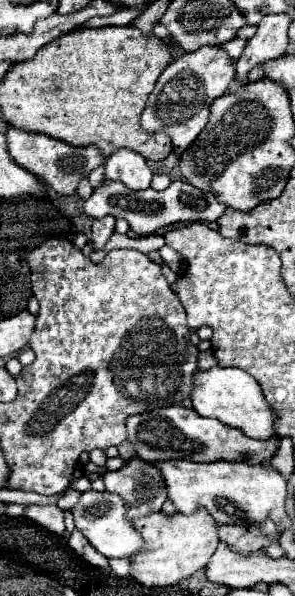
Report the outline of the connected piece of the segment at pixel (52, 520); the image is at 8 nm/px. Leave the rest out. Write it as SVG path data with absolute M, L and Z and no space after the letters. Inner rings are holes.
M26 505L24 517L34 521L36 525L48 529L50 533L64 537L66 527L64 527L64 511L58 509L56 505Z

